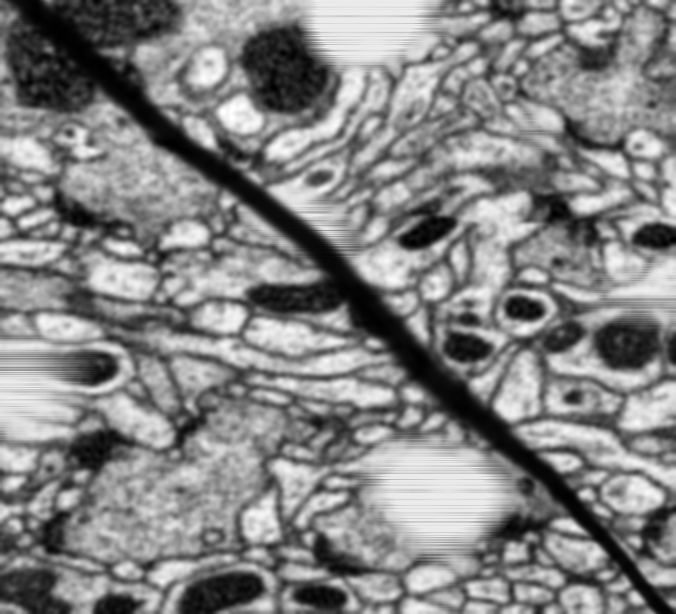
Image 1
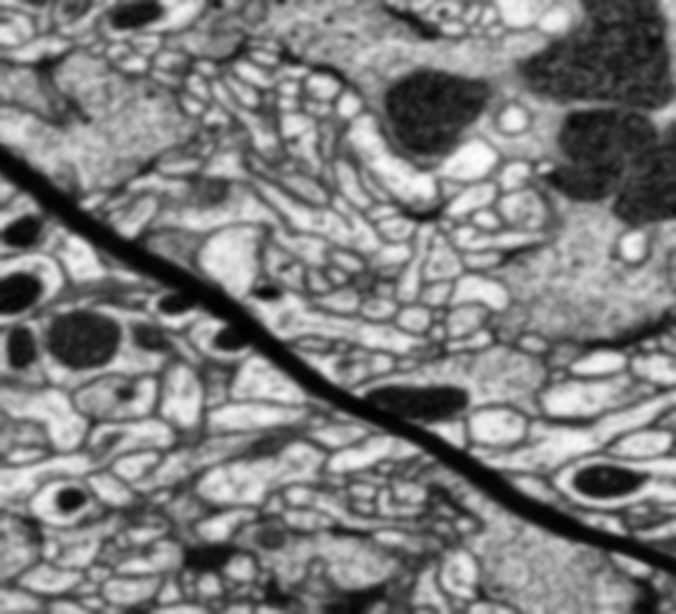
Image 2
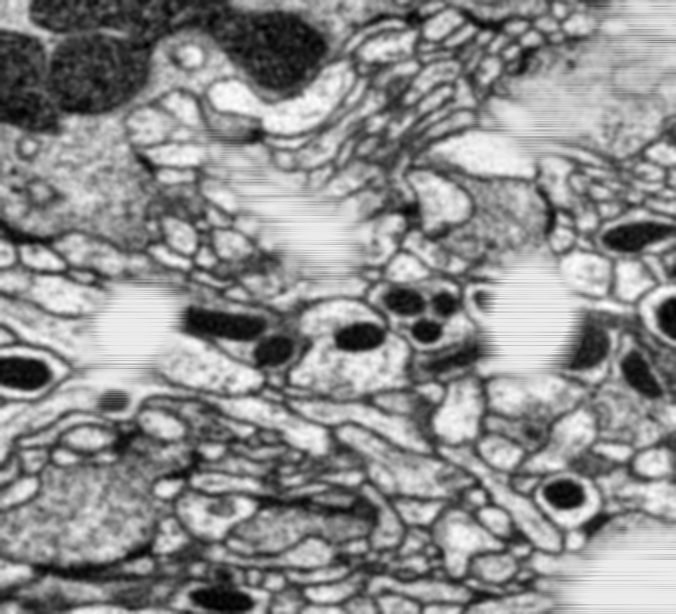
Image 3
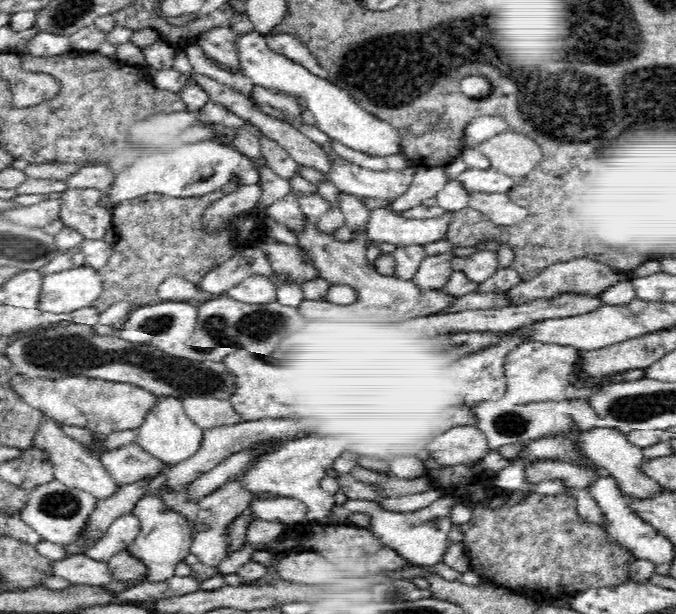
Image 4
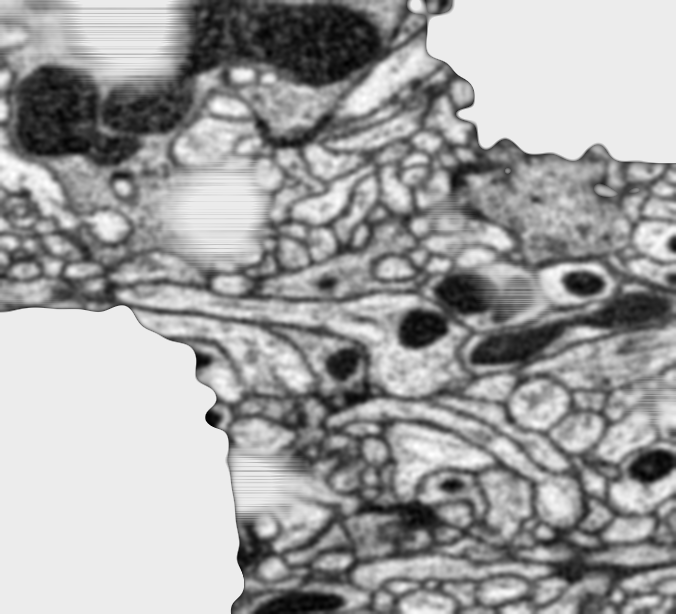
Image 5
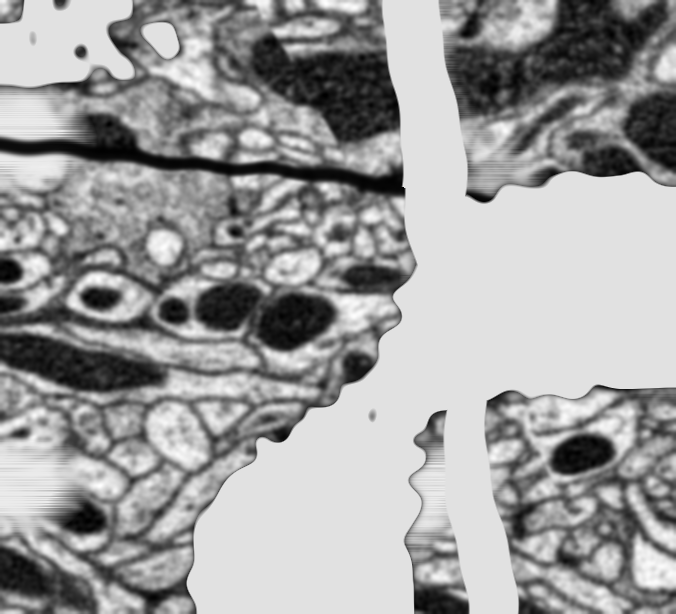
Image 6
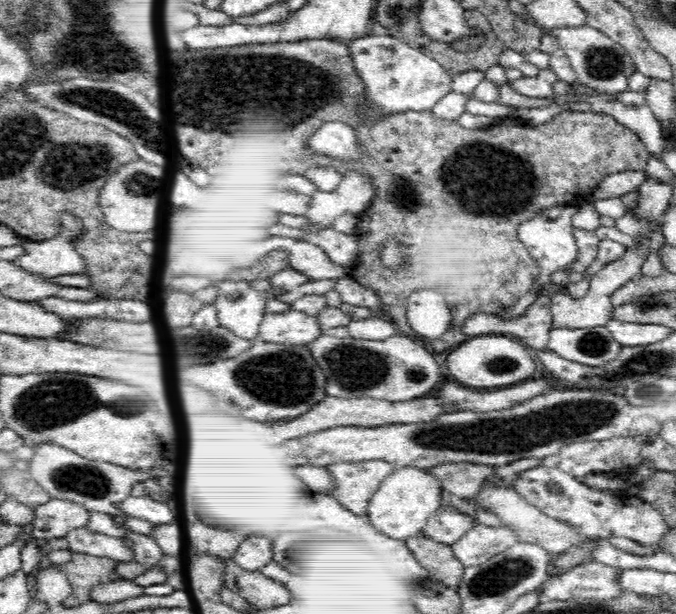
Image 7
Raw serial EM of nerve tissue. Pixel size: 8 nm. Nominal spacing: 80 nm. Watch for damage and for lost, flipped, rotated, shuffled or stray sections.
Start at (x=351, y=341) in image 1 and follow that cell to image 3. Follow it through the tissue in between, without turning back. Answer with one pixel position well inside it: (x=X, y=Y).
(x=185, y=360)

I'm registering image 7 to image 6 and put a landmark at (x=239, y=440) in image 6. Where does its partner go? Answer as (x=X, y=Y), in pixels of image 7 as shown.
(x=349, y=501)

